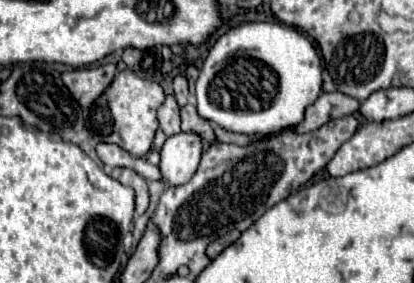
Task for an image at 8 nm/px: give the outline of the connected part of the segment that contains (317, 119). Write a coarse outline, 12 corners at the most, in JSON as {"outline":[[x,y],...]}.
{"outline":[[322,92],[306,108],[298,132],[312,132],[334,118],[354,114],[358,100]]}

